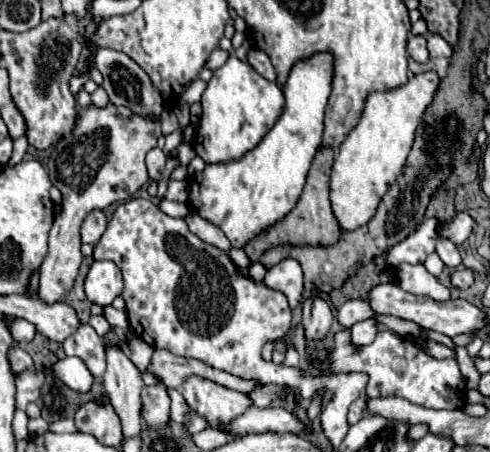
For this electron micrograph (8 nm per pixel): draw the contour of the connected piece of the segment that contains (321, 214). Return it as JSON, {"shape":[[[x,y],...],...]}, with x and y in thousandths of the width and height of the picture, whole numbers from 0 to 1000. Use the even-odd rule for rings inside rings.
{"shape":[[[678,323],[653,327],[649,341],[641,345],[641,358],[629,381],[629,398],[608,451],[571,491],[563,491],[559,500],[551,500],[543,513],[527,518],[498,544],[498,558],[510,566],[514,580],[522,580],[527,566],[543,549],[555,549],[559,540],[682,540],[682,531],[690,531],[698,509],[690,500],[690,487],[682,496],[682,469],[673,460],[673,438],[669,438],[678,358],[682,358],[682,327]],[[531,527],[543,527],[543,531],[531,531]]]}

